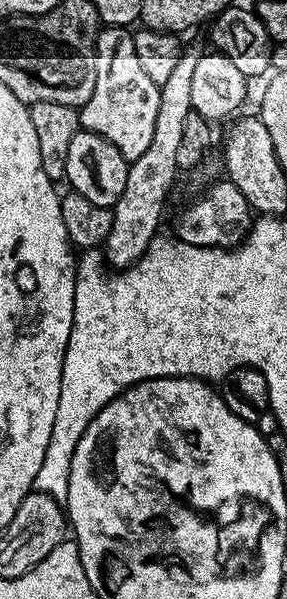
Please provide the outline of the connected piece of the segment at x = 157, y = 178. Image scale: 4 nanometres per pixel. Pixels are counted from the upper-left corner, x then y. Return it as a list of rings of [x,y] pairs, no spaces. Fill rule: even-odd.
[[[184,50],[169,81],[165,81],[165,85],[159,88],[161,105],[157,105],[153,138],[149,140],[149,145],[145,148],[145,153],[141,153],[141,157],[130,160],[125,189],[121,189],[121,197],[111,208],[113,229],[109,229],[105,244],[105,259],[112,268],[126,269],[133,266],[160,234],[159,222],[162,221],[163,210],[167,207],[167,194],[170,193],[175,178],[180,178],[181,175],[177,165],[177,152],[185,120],[189,118],[193,105],[193,68],[196,67],[199,57],[198,50]]]

